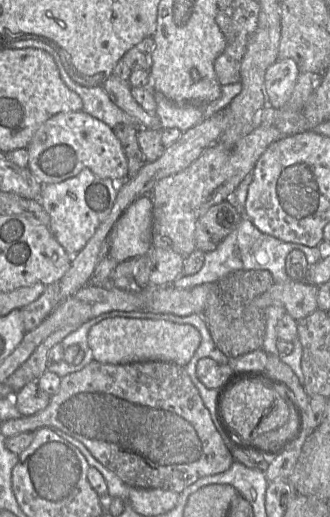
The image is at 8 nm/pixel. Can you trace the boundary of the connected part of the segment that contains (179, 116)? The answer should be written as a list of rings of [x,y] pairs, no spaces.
[[[153,92],[157,107],[155,115],[161,128],[177,128],[184,132],[205,118],[204,104],[185,103],[178,105],[168,100],[162,93]]]

